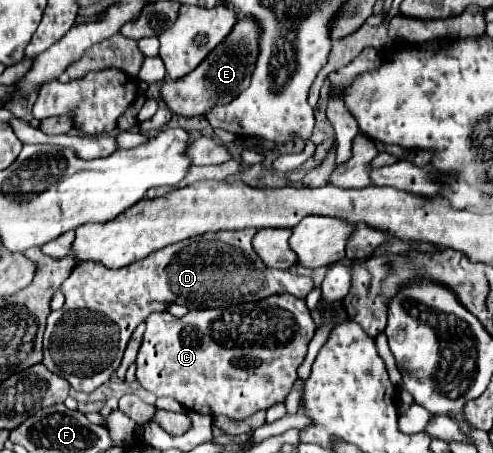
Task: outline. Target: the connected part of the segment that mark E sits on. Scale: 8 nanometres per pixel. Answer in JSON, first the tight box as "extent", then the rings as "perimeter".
{"extent":[160,16,258,118],"perimeter":[[[250,16],[240,18],[232,34],[216,48],[208,58],[190,74],[180,80],[164,80],[160,86],[160,100],[170,108],[172,114],[184,118],[206,116],[214,106],[230,104],[242,90],[248,88],[250,76],[258,54],[258,28]]]}

